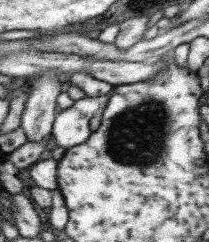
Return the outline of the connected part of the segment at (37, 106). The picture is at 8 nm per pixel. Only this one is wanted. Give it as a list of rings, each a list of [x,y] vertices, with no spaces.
[[[49,71],[38,75],[40,77],[29,93],[20,125],[26,132],[27,141],[40,143],[53,133],[53,125],[60,111],[58,98],[62,91],[57,74],[56,71]]]

